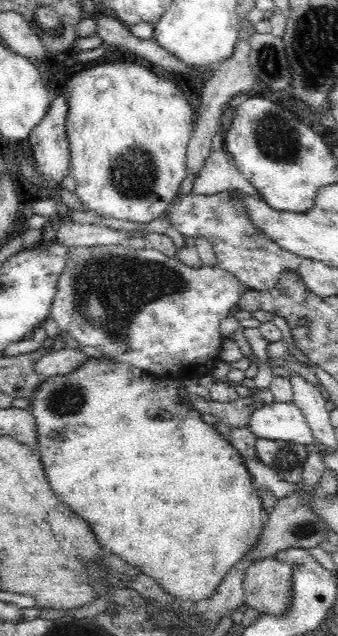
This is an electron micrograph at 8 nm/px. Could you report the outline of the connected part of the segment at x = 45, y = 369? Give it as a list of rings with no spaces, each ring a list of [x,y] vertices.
[[[58,350],[58,352],[48,352],[34,363],[35,371],[43,376],[67,375],[74,372],[88,354],[78,350]]]

